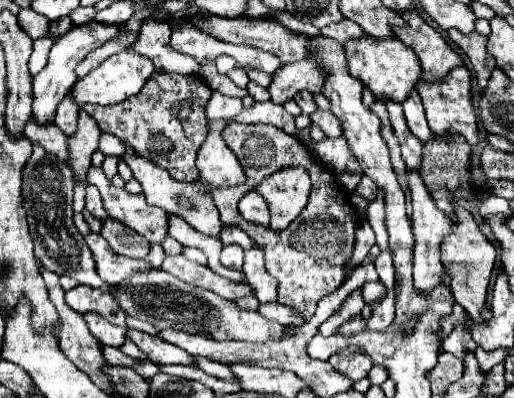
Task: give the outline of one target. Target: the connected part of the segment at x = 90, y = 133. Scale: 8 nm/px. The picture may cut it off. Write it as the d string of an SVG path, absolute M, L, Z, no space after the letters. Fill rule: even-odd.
M81 110L79 132L75 134L75 138L69 138L69 164L73 168L71 172L75 174L75 180L79 182L87 178L87 170L91 166L91 154L99 146L99 136L101 136L101 130L97 122L85 110Z

